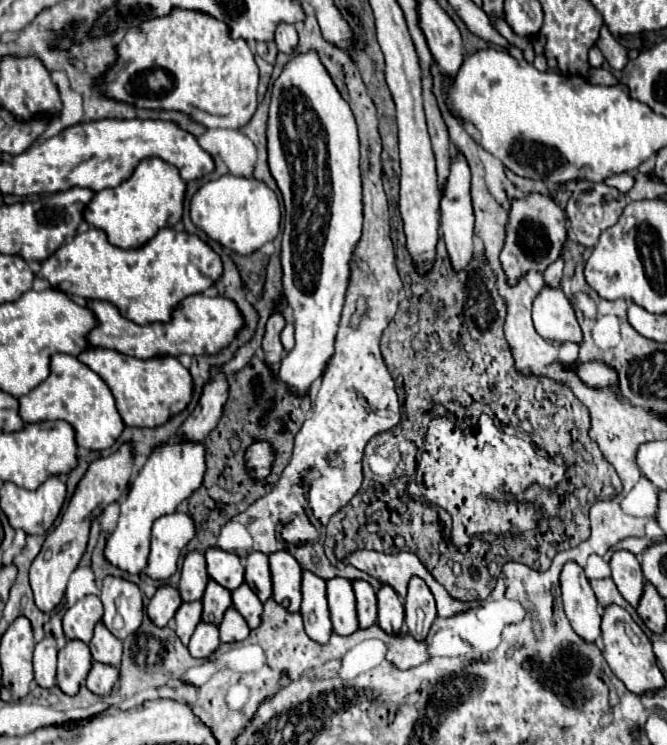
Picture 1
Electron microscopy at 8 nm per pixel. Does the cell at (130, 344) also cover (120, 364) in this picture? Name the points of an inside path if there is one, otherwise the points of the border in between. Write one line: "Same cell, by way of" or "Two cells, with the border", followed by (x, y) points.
Two cells, with the border (91, 346), (111, 349), (124, 355), (131, 355), (132, 357), (145, 360), (167, 356), (177, 357)

